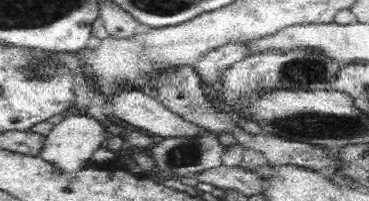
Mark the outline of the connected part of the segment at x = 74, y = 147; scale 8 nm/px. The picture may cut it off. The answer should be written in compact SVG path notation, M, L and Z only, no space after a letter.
M72 111L66 114L60 123L51 126L40 155L64 171L76 171L81 166L92 164L90 157L93 151L104 145L111 132L108 123L104 124L88 114Z

